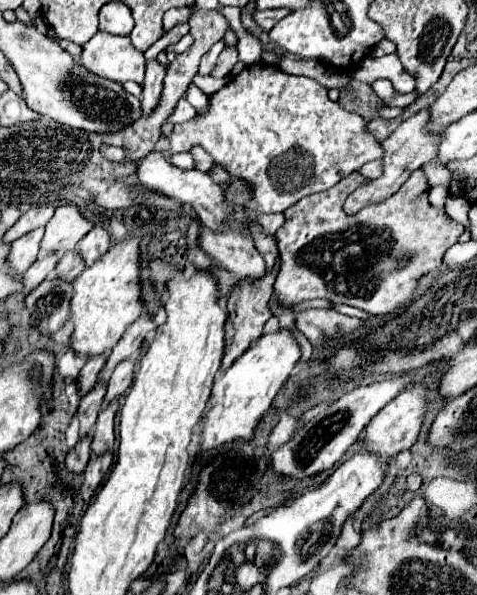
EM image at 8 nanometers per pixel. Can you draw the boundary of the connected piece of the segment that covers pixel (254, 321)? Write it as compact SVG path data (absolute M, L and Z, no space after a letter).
M280 262L276 264L276 268L270 274L266 274L262 278L262 282L258 282L258 286L250 286L250 282L240 282L238 288L234 288L234 292L230 294L230 298L228 298L228 314L230 316L228 316L226 326L224 326L226 346L224 346L224 358L222 358L220 372L226 372L236 362L236 358L242 356L250 348L250 344L254 340L258 340L258 336L262 336L264 322L272 316L272 312L268 308L268 300L272 296L272 286L274 286L274 280L278 274L278 266L280 266Z

